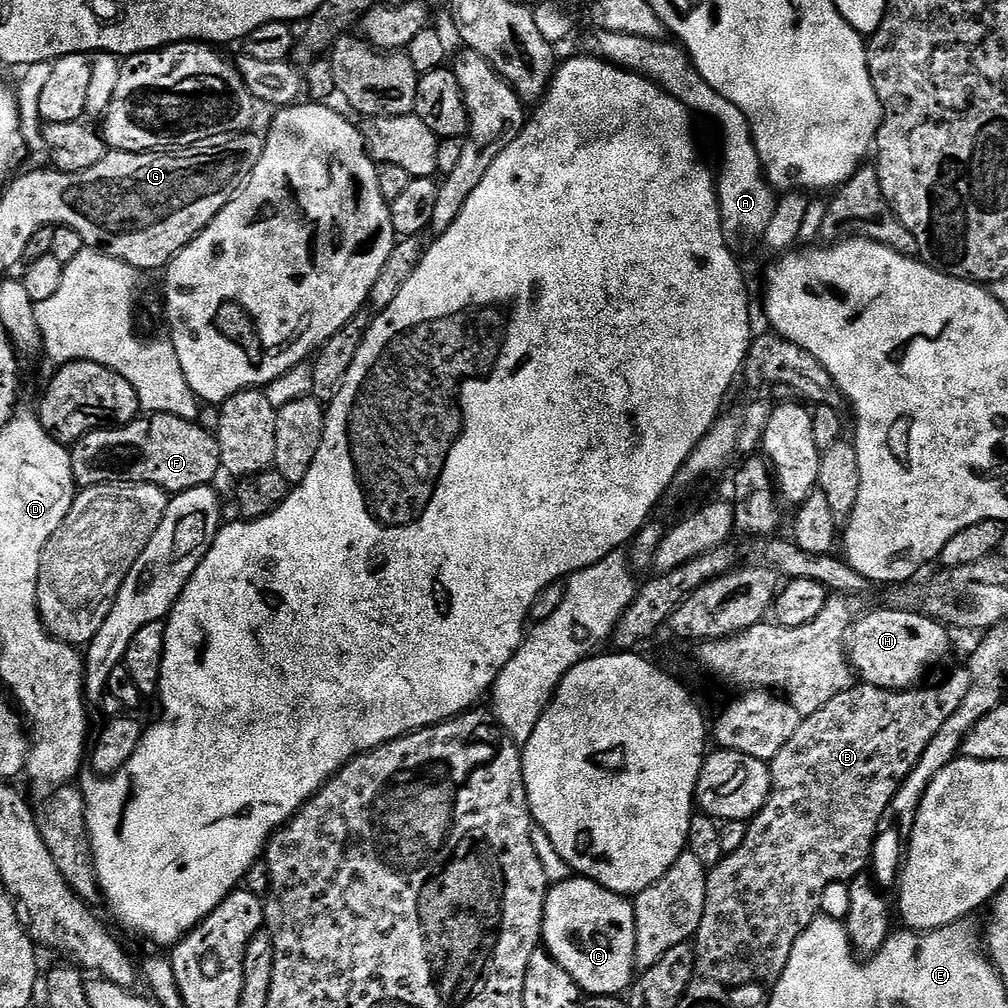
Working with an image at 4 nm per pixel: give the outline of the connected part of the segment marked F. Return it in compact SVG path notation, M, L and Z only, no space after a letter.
M161 412L131 420L121 428L100 428L97 432L86 434L82 440L77 440L71 445L70 451L77 489L99 484L153 484L169 494L175 494L211 485L212 479L222 472L220 447L209 429L207 432L196 420L183 420Z

